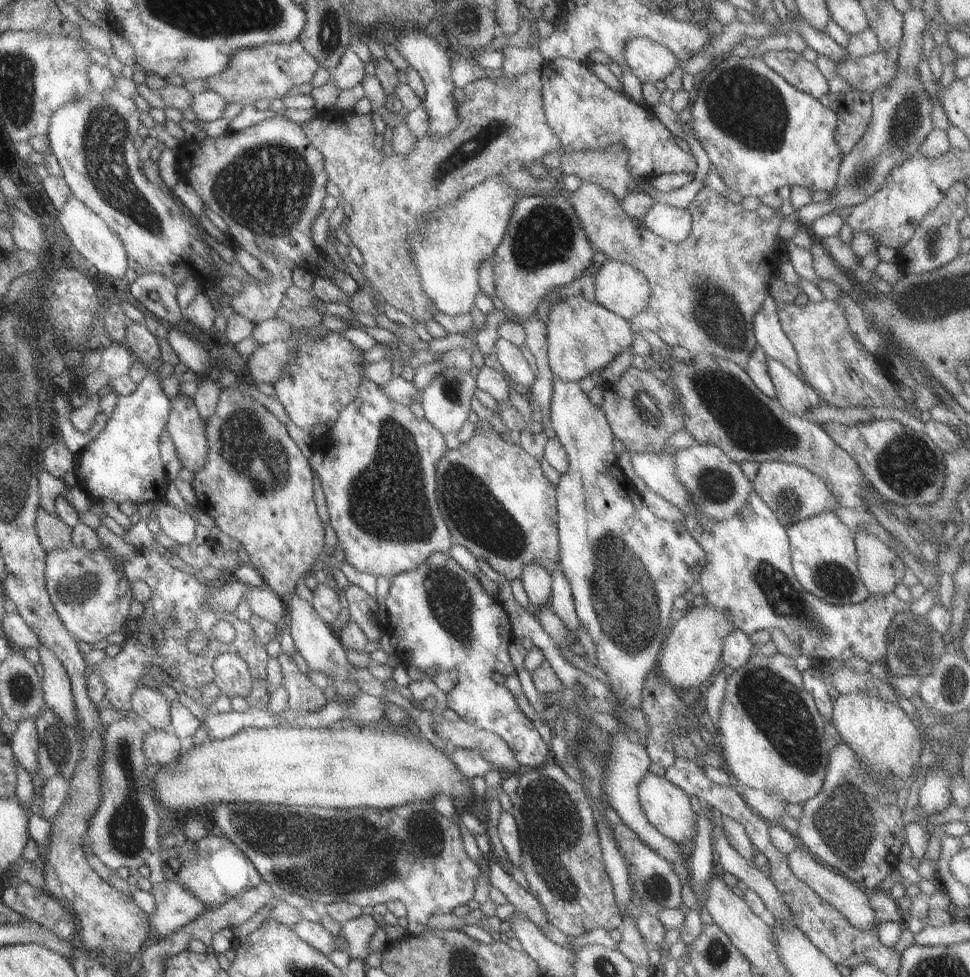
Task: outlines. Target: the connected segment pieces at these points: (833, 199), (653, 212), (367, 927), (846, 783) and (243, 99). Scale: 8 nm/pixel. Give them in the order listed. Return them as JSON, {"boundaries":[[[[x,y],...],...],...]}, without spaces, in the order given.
{"boundaries":[[[[909,5],[902,15],[902,37],[897,44],[898,71],[890,83],[872,92],[870,96],[872,113],[869,124],[853,148],[843,155],[829,198],[825,198],[822,202],[811,201],[795,211],[793,219],[801,227],[808,229],[810,224],[819,217],[835,213],[841,207],[853,206],[865,197],[871,196],[883,186],[890,169],[915,156],[920,142],[931,132],[931,129],[935,128],[929,115],[932,102],[919,81],[917,70],[917,61],[921,54],[922,31],[925,30],[925,26],[925,14],[922,10]]],[[[655,201],[642,218],[643,224],[654,234],[672,243],[681,242],[689,232],[690,219],[685,209]]],[[[359,915],[354,919],[349,919],[341,924],[341,932],[338,936],[343,936],[348,946],[345,952],[349,958],[360,958],[363,960],[368,953],[366,950],[367,942],[372,934],[377,930],[378,924],[371,915]]],[[[843,741],[829,749],[828,763],[821,790],[808,798],[797,817],[797,830],[793,832],[797,843],[819,862],[835,868],[837,872],[863,889],[877,889],[885,876],[898,864],[900,846],[904,843],[902,810],[895,805],[896,793],[878,785],[856,763],[856,756]]],[[[295,39],[287,44],[265,43],[256,47],[235,49],[221,72],[203,80],[207,84],[207,90],[219,95],[225,102],[239,102],[244,107],[255,104],[261,98],[269,101],[280,99],[292,86],[309,83],[318,68],[317,61]]]]}

